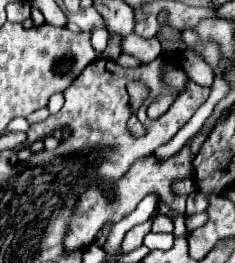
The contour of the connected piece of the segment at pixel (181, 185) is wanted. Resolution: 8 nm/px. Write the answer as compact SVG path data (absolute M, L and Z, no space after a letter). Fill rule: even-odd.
M192 178L174 180L174 184L172 184L172 190L174 190L174 194L184 194L184 196L188 196L188 194L194 190L194 182L192 182Z

